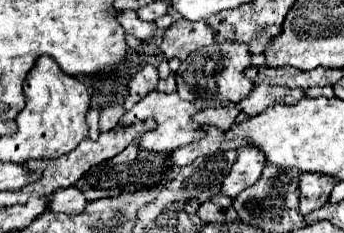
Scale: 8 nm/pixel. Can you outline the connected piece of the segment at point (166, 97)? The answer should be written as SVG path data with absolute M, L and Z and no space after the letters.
M151 91L145 99L141 99L137 105L133 105L133 109L131 109L129 113L125 113L123 123L125 123L125 125L131 125L131 123L143 121L143 119L147 119L147 117L153 117L153 119L157 121L157 127L141 137L141 149L163 153L163 151L179 149L179 147L195 141L195 139L203 139L203 137L205 137L203 127L201 127L197 121L193 121L193 115L195 115L195 113L197 113L197 109L195 109L193 101L181 99L177 93Z

